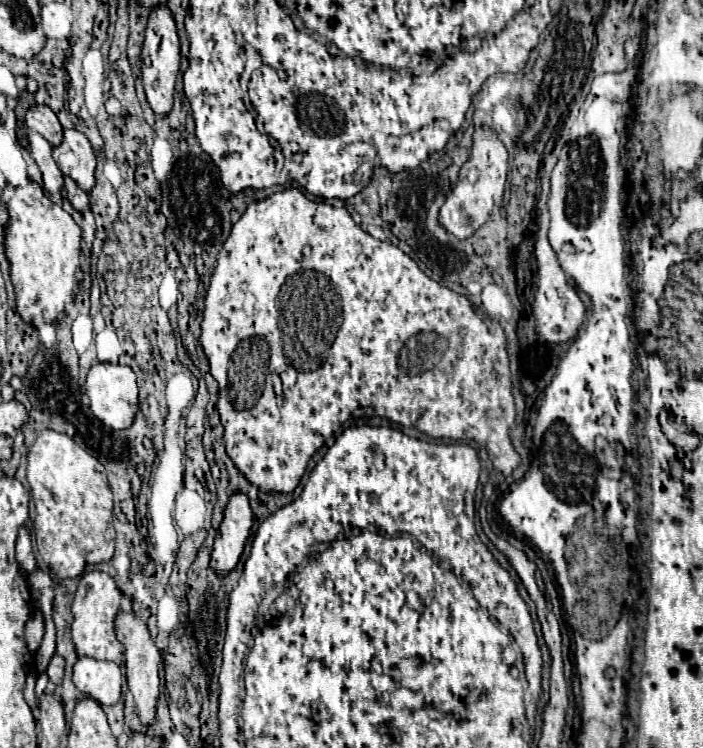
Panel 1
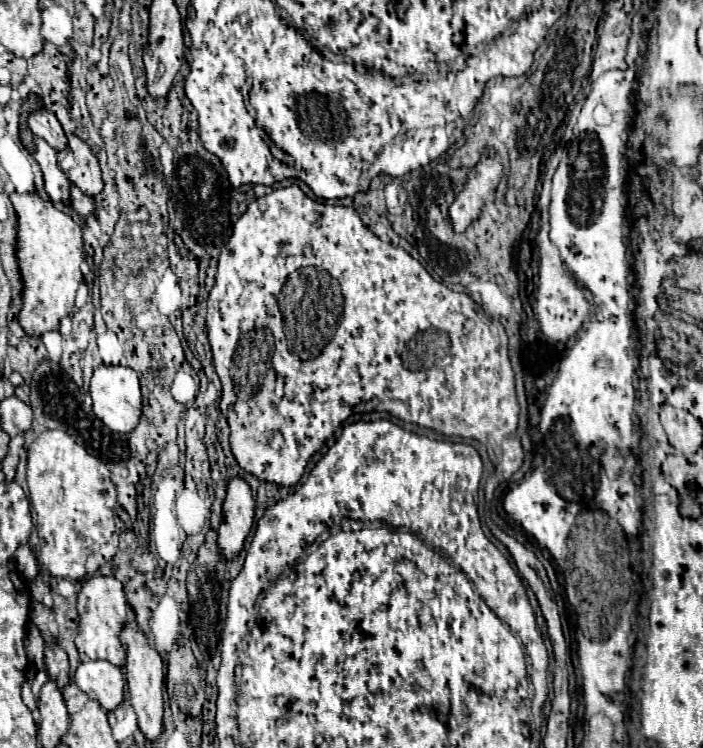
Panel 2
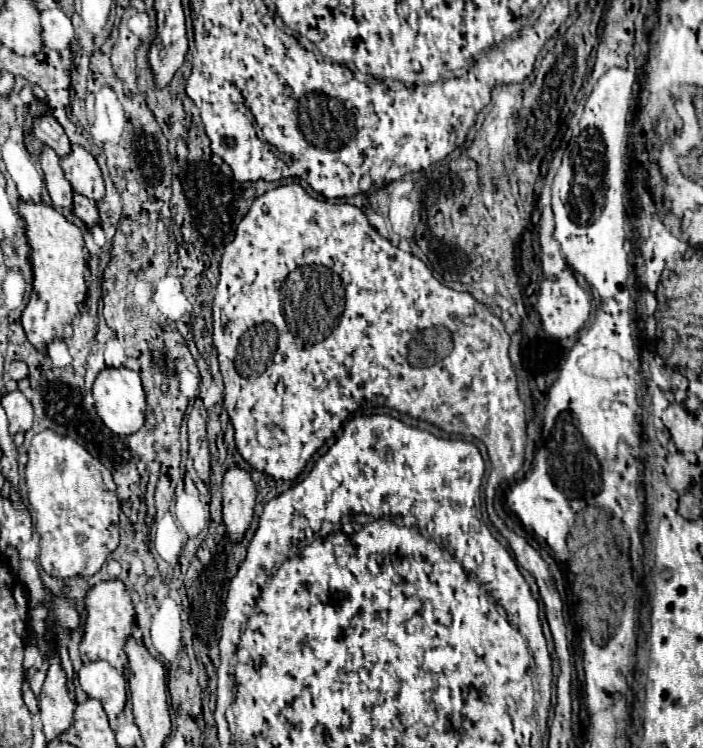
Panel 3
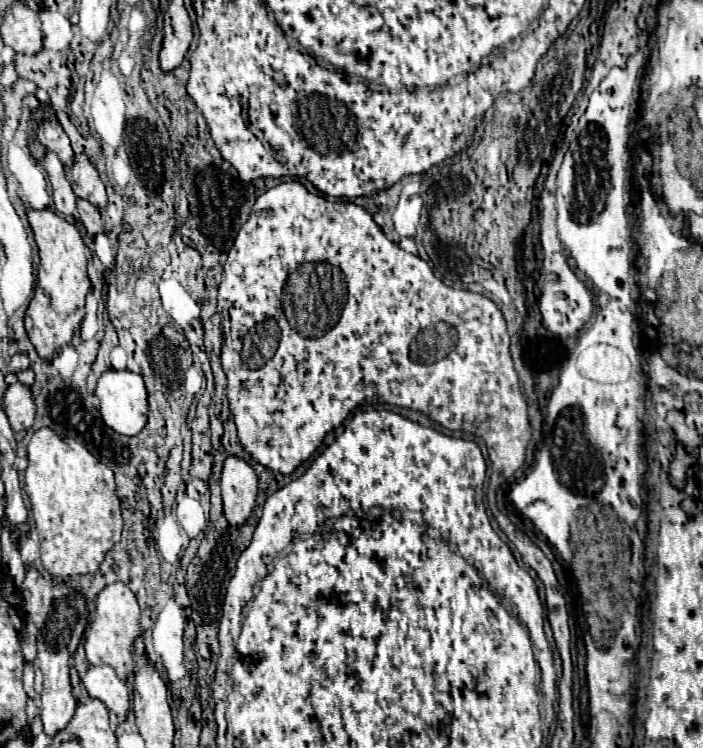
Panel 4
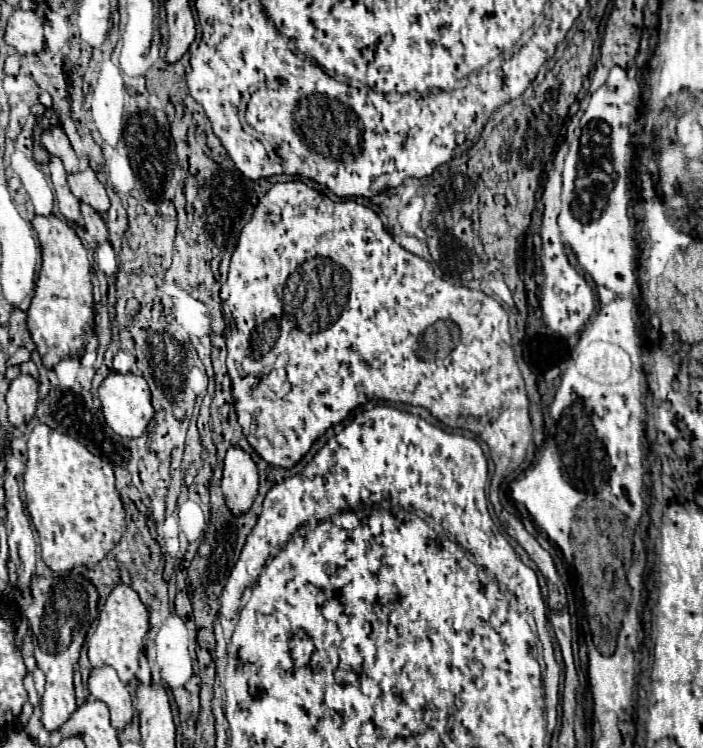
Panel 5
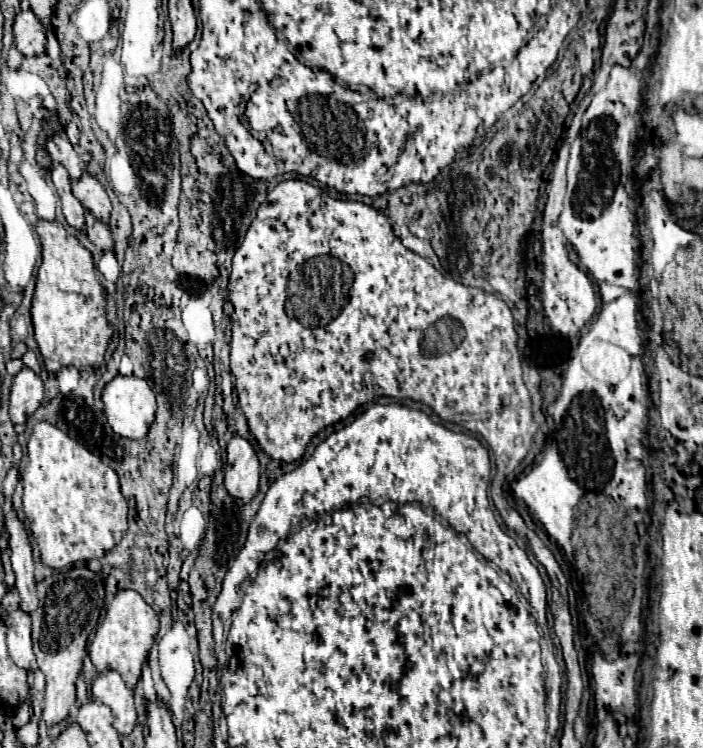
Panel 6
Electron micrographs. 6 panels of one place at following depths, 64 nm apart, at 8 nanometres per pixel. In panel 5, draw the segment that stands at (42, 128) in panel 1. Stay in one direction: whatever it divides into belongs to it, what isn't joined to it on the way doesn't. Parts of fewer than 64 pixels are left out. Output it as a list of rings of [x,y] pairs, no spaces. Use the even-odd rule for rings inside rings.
[[[60,126],[44,130],[42,144],[44,144],[44,148],[52,156],[56,156],[56,158],[62,160],[62,164],[64,164],[64,168],[66,168],[68,174],[76,174],[78,172],[78,158],[74,154],[72,146],[70,146],[70,140],[66,138],[66,134],[64,134],[64,130]]]

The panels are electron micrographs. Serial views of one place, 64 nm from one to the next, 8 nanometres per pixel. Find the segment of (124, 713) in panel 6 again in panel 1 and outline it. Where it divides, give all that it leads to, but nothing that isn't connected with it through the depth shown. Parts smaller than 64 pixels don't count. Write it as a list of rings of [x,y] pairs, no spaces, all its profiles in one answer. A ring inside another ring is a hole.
[[[78,658],[72,680],[80,692],[98,700],[102,706],[114,706],[122,696],[122,672],[108,660]]]

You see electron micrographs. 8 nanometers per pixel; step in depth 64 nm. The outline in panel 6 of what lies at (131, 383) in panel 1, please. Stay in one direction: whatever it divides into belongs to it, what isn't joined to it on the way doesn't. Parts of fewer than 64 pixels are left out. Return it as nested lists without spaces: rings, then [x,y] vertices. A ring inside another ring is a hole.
[[[116,376],[110,384],[106,384],[102,392],[102,402],[104,402],[104,414],[116,434],[122,438],[130,440],[142,440],[150,426],[154,424],[154,412],[156,412],[156,394],[148,386],[144,378],[136,376]]]

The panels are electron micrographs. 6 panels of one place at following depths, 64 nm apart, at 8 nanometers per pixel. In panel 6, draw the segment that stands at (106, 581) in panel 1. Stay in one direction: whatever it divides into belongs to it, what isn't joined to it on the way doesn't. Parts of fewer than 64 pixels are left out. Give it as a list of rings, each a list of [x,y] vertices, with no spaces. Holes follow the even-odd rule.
[[[120,590],[106,610],[106,618],[96,630],[96,636],[90,644],[90,660],[98,672],[116,670],[128,688],[134,688],[140,680],[142,666],[146,664],[148,652],[154,644],[154,638],[160,630],[158,614],[144,598],[134,590]]]

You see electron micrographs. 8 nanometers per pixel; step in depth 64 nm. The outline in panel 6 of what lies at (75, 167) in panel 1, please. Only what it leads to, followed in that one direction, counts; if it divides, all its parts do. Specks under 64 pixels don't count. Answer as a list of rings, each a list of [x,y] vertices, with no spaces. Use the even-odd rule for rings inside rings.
[[[86,172],[86,174],[82,174],[80,180],[72,182],[72,194],[82,202],[82,206],[90,214],[94,214],[100,222],[108,224],[112,204],[110,204],[110,198],[108,198],[106,190],[102,188],[102,184],[94,176],[90,176]]]

